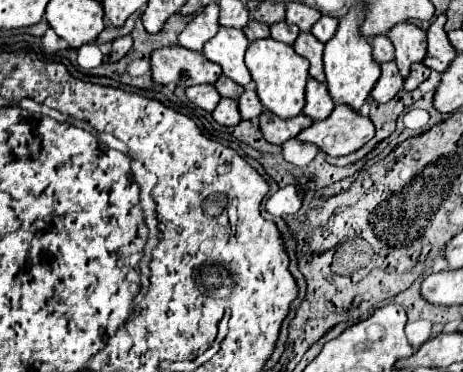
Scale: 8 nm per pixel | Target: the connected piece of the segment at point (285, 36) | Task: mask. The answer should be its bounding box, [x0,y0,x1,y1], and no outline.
[270,21,300,45]

